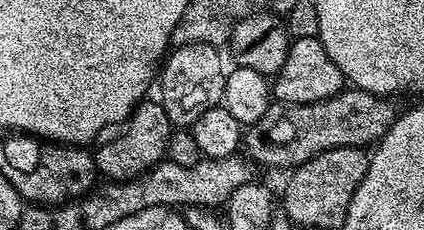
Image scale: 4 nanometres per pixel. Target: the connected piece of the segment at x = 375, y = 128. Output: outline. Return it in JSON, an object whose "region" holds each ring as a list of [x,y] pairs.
{"region":[[[344,88],[329,100],[313,104],[272,101],[271,106],[252,126],[246,127],[241,143],[246,157],[263,166],[294,168],[313,160],[321,152],[346,146],[370,147],[395,123],[397,109],[390,97],[364,90]]]}

